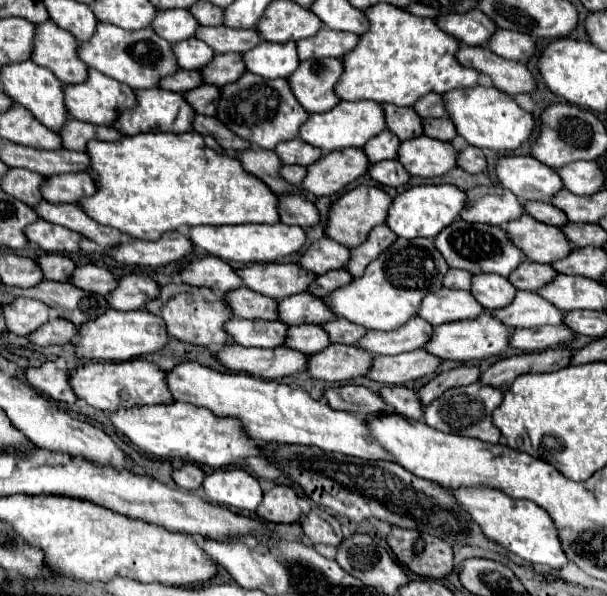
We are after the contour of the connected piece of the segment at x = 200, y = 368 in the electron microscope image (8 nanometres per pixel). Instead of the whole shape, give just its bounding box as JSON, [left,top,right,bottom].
[166,362,392,460]

